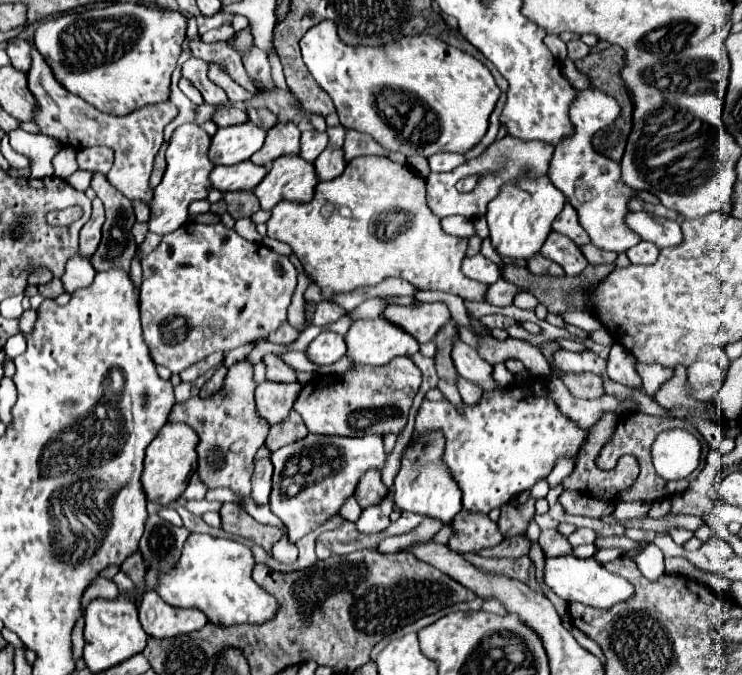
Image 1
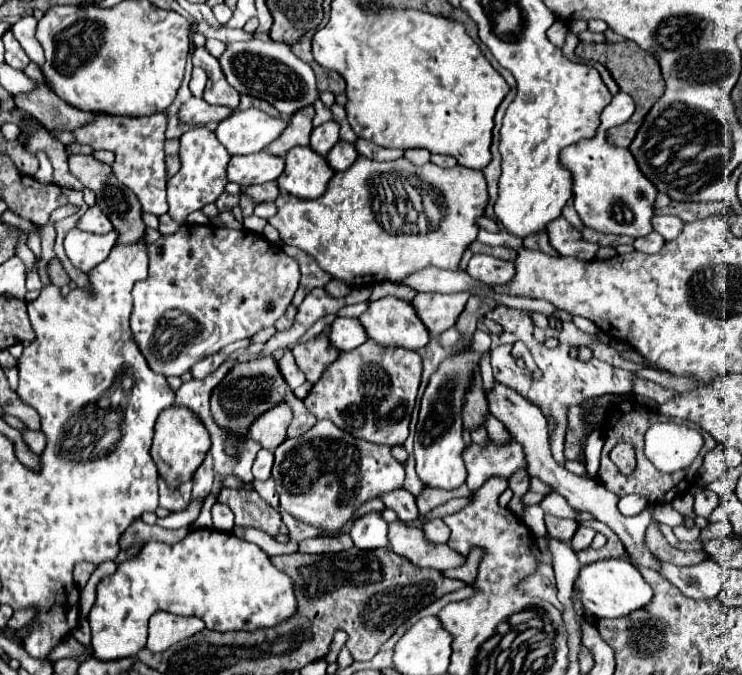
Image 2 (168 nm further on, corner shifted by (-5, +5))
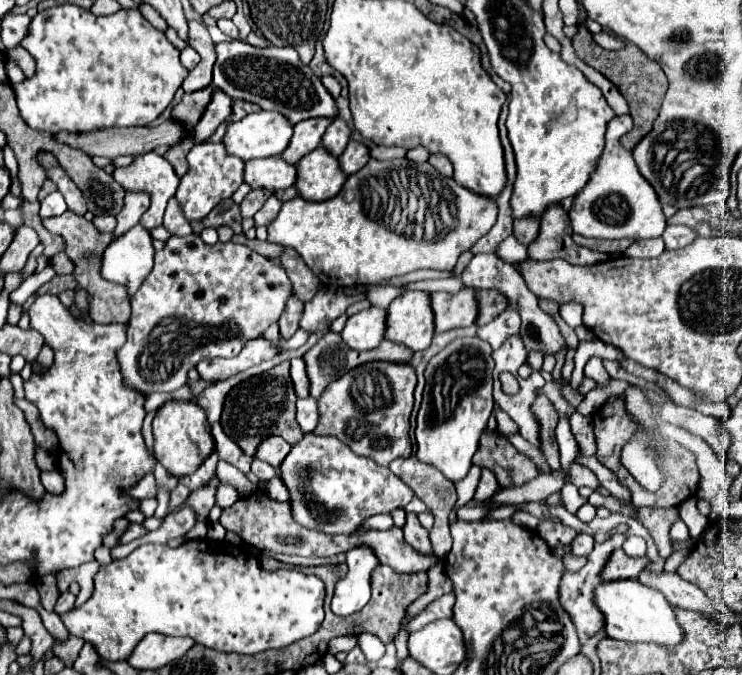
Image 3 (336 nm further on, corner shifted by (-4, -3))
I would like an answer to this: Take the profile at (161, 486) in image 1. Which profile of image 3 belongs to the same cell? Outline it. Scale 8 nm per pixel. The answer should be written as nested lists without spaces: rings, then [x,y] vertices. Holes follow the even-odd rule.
[[[174,398],[166,400],[154,416],[152,434],[154,434],[156,460],[174,476],[192,474],[214,452],[214,440],[210,438],[206,414],[192,400],[174,400]]]

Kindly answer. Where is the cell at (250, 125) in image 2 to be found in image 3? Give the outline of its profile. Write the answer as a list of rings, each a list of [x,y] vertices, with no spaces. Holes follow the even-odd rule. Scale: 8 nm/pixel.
[[[252,112],[238,122],[230,122],[224,144],[228,154],[246,160],[282,154],[292,138],[292,124],[278,112]]]

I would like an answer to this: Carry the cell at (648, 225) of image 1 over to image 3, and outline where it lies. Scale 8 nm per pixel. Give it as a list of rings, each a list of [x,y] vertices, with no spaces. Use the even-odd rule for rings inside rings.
[[[666,226],[662,238],[666,242],[666,250],[678,250],[678,248],[684,248],[690,242],[694,242],[698,238],[698,234],[694,230],[690,230],[688,226]]]

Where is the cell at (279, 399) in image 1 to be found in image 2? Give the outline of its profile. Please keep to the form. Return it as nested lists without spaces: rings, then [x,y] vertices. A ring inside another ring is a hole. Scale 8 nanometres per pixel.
[[[279,402],[261,414],[249,428],[249,438],[263,444],[267,450],[275,450],[287,436],[287,426],[291,424],[293,412],[287,402]]]

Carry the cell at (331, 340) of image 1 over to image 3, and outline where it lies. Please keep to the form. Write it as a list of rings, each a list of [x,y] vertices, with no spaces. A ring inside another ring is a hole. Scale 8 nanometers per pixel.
[[[370,306],[348,318],[342,330],[344,342],[354,350],[372,350],[384,340],[386,332],[386,310]]]

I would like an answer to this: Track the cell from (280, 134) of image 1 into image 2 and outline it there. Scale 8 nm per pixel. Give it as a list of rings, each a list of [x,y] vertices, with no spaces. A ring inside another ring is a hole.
[[[305,106],[297,114],[291,114],[287,118],[287,130],[283,130],[283,134],[275,142],[271,142],[271,146],[267,146],[267,152],[271,152],[273,156],[285,156],[293,146],[307,146],[309,134],[313,130],[313,114],[313,106]]]

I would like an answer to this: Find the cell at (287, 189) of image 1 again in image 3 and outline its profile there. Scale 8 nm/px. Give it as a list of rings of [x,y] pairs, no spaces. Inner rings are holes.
[[[318,146],[298,162],[296,188],[306,200],[328,200],[340,192],[346,182],[346,174],[340,168],[336,156]]]

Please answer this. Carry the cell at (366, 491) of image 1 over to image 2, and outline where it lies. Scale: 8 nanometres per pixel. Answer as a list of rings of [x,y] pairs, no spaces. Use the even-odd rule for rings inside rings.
[[[405,488],[393,490],[391,494],[381,494],[379,496],[385,504],[385,508],[391,508],[397,512],[399,520],[407,522],[407,520],[415,520],[419,516],[417,506],[415,506],[415,496],[411,492],[407,492]]]

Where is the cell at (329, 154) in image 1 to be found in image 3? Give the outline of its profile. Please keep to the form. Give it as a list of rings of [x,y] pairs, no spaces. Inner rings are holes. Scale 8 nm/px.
[[[350,140],[350,144],[346,146],[346,150],[340,154],[340,166],[346,174],[354,174],[358,172],[360,168],[366,166],[366,162],[370,160],[370,148],[366,144],[360,144],[360,142],[354,142]]]

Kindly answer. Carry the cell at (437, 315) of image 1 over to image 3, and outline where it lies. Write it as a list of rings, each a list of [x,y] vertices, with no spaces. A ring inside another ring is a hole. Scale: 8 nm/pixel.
[[[462,288],[456,294],[436,292],[432,294],[432,310],[436,332],[446,332],[450,328],[472,326],[478,316],[478,302],[474,288]]]

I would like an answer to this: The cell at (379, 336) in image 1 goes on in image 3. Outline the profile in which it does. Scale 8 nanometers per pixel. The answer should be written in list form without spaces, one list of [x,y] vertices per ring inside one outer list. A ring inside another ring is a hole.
[[[404,292],[388,306],[386,338],[412,350],[424,350],[434,336],[430,292]]]

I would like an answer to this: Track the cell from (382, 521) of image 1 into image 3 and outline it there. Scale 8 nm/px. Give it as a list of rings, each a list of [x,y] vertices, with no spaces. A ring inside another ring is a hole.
[[[366,546],[346,552],[348,574],[336,582],[332,612],[338,616],[350,616],[362,610],[370,600],[370,574],[378,566],[378,558]]]

